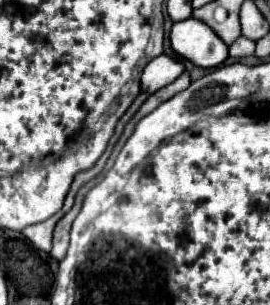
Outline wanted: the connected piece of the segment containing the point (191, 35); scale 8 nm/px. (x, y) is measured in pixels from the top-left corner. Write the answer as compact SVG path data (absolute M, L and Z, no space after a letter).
M192 17L174 23L170 43L176 55L202 69L220 67L228 59L228 47L214 37L208 25L202 25L202 21L192 21Z

